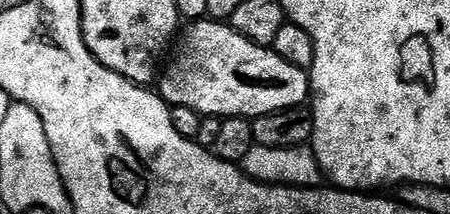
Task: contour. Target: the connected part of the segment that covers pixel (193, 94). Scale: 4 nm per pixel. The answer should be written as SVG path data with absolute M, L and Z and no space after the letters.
M202 19L186 24L168 61L159 77L161 98L170 107L191 107L207 117L252 119L271 111L300 109L311 97L306 70L279 59L272 48L251 43L228 23Z

